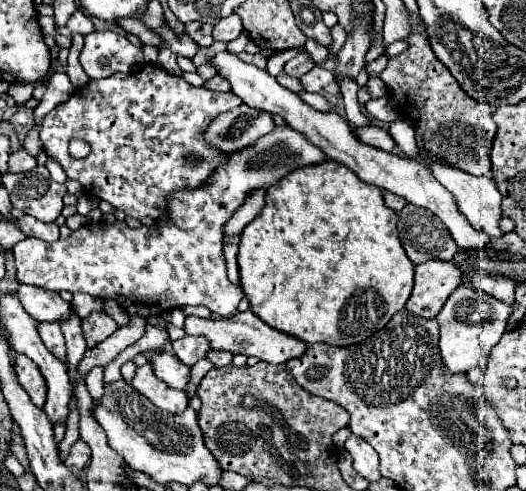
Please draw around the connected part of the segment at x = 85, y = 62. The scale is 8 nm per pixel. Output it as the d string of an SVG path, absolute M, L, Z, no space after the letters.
M101 31L85 35L85 45L79 61L91 79L111 77L113 73L131 73L133 69L145 65L143 49L139 45L133 45L119 33L115 33L113 39L113 35L109 37Z

